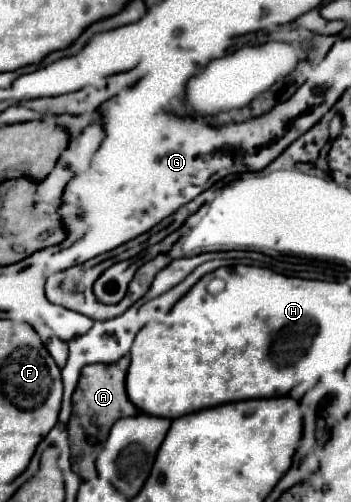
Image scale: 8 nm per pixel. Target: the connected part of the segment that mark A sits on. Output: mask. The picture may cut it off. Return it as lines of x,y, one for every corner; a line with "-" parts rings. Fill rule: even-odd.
129,356
119,362
107,364
89,364
83,368
79,386
73,394
73,410
67,424
69,444
71,444
71,466
81,476
83,482
89,480
91,472
95,472
95,458
101,452
111,426
121,420
139,414
137,408
129,402
125,392
125,374
129,368

